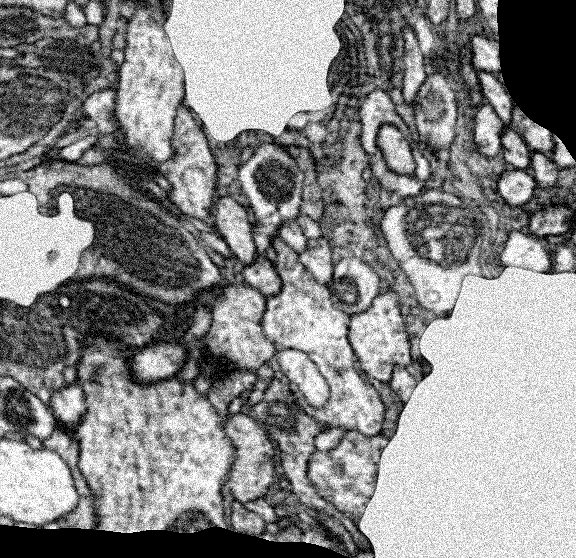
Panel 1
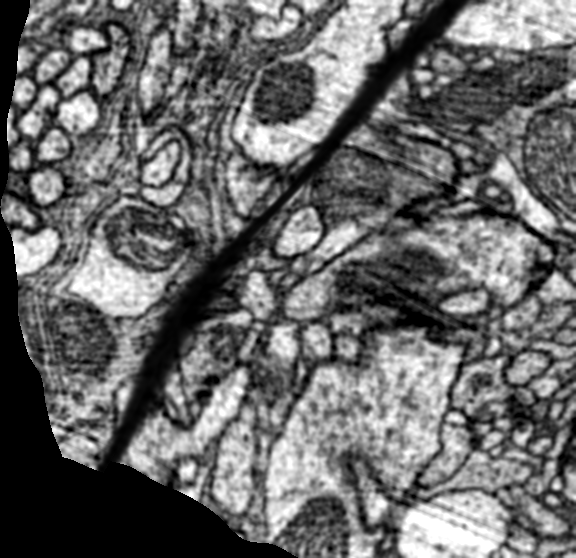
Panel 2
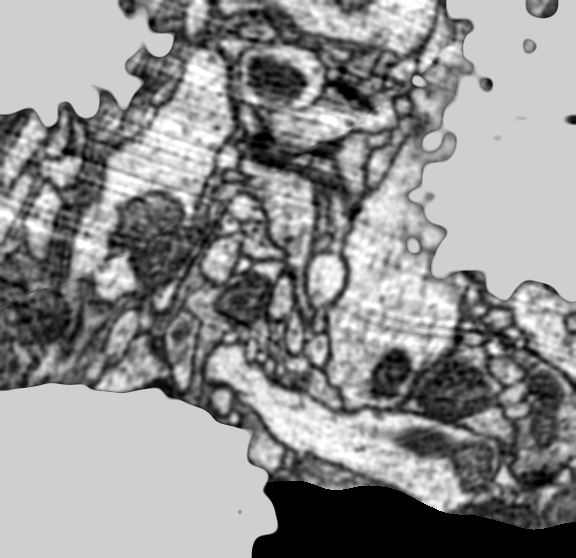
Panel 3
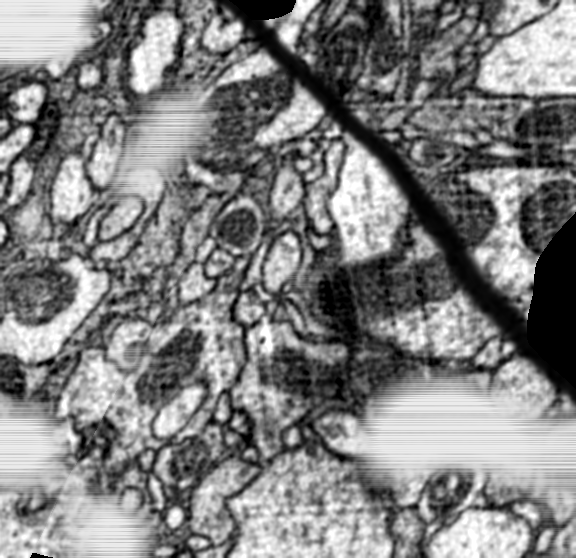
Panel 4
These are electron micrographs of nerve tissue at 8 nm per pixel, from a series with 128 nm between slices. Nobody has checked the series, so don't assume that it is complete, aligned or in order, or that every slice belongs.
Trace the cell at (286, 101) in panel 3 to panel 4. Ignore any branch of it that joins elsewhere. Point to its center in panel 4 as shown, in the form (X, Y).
(239, 229)

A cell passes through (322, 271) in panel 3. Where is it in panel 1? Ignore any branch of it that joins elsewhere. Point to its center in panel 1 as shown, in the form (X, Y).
(160, 364)

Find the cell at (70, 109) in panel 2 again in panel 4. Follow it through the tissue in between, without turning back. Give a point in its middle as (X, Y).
(22, 174)

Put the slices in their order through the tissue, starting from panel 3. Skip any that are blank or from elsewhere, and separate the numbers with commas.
3, 2, 1, 4

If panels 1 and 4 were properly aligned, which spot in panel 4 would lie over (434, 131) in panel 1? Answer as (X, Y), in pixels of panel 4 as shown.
(73, 191)

